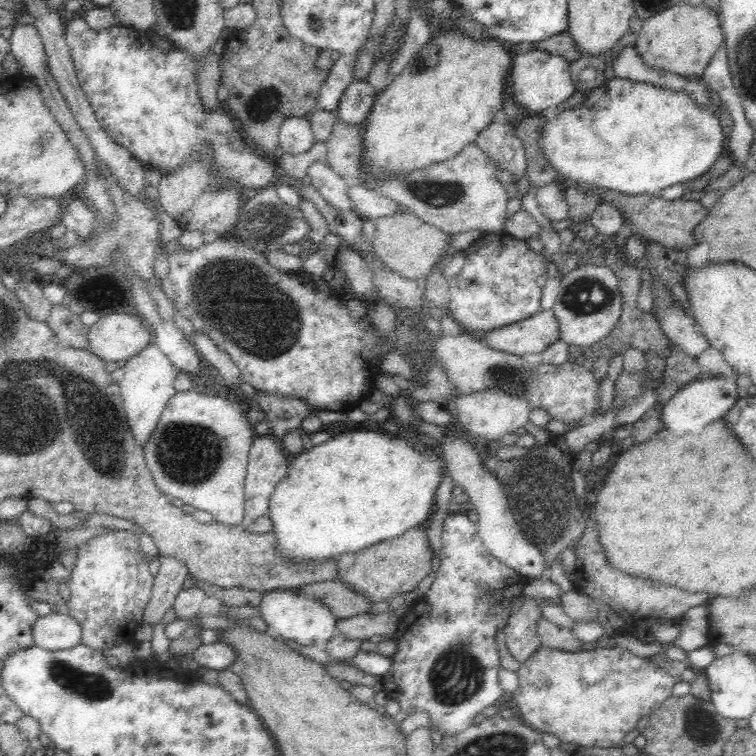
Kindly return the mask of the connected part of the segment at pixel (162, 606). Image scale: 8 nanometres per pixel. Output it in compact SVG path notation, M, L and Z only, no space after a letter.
M163 557L160 570L155 576L151 598L143 611L140 626L159 624L168 610L176 604L176 596L184 588L183 583L189 577L188 567L178 559Z

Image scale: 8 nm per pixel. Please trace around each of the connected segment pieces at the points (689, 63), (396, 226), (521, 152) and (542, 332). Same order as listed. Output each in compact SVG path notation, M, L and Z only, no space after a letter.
M678 3L670 8L662 10L653 17L643 20L641 29L636 33L634 47L642 61L650 69L662 69L672 74L683 77L701 76L708 66L714 53L722 46L722 26L720 16L714 11L710 11L706 4L702 6L692 6L686 3Z
M403 209L395 215L373 220L376 226L373 251L382 264L405 279L411 281L425 279L440 264L440 260L448 250L452 236L423 222L410 211Z
M494 121L484 128L474 140L478 146L498 167L507 170L523 182L527 171L527 151L523 148L520 132L508 122Z
M542 309L524 320L473 335L494 350L535 358L548 344L558 340L558 321L552 309Z

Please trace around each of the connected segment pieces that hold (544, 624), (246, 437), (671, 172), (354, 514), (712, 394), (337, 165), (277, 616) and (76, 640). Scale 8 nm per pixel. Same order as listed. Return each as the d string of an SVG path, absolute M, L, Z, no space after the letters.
M546 617L538 618L535 630L543 646L570 652L583 648L583 643L568 628L562 628Z
M191 388L176 391L162 410L154 430L150 432L142 454L154 484L164 496L178 498L184 505L192 505L212 515L214 523L241 525L245 517L245 478L248 452L254 440L254 417L244 415L240 405L224 399L219 393L202 392Z
M614 77L588 94L587 102L561 114L547 113L538 151L546 155L559 177L590 187L639 195L660 196L660 191L698 178L721 157L724 134L719 118L699 108L686 92L673 92L644 82Z
M370 429L356 432L342 433L341 436L330 438L327 442L314 445L308 451L302 451L300 454L291 457L288 465L288 472L284 478L276 485L272 496L268 502L268 517L272 521L271 532L274 533L274 551L280 557L281 562L289 564L306 564L306 562L328 562L330 559L338 559L343 554L355 553L373 544L384 542L388 539L396 538L404 534L408 529L426 525L431 512L435 508L435 494L437 486L440 483L441 466L444 466L444 460L438 447L430 446L426 454L420 454L410 447L406 438L399 438L395 430L370 431Z
M732 377L694 379L685 383L663 407L660 407L658 421L662 421L662 429L668 429L668 433L672 435L696 434L701 432L707 424L722 419L737 400L736 379Z
M340 120L326 141L328 154L326 164L350 183L358 183L362 178L362 139L365 138L364 124L349 126Z
M278 589L264 593L259 605L264 627L284 642L293 641L303 647L324 647L336 636L336 617L318 600L295 594L293 590Z
M68 612L40 616L33 625L33 646L60 652L81 644L81 627Z

